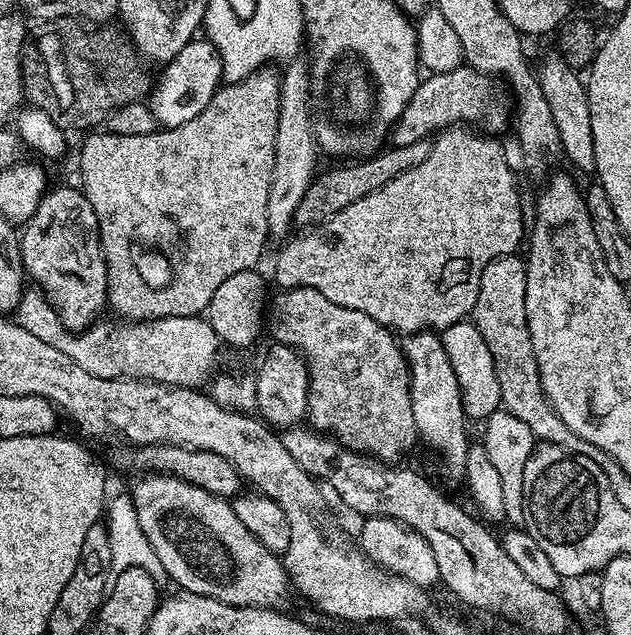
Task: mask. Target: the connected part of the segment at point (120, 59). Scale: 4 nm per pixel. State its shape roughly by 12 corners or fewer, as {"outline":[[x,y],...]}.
{"outline":[[124,28],[45,30],[21,51],[24,100],[61,130],[144,102]]}

